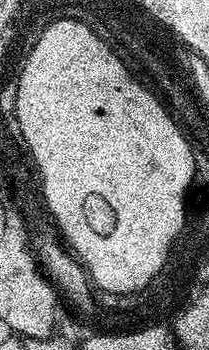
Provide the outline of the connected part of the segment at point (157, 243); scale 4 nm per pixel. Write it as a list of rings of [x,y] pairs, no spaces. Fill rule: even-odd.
[[[61,18],[44,27],[43,33],[30,46],[30,54],[26,62],[21,62],[19,75],[22,81],[22,130],[36,151],[38,166],[44,167],[44,175],[47,176],[46,197],[54,204],[56,215],[54,224],[89,280],[103,294],[107,294],[109,289],[138,289],[138,285],[142,285],[142,281],[146,281],[146,277],[150,277],[150,273],[162,265],[162,253],[166,253],[170,237],[174,237],[174,229],[178,229],[178,221],[182,221],[182,189],[186,189],[186,181],[190,181],[190,153],[186,153],[186,141],[182,141],[182,137],[178,137],[178,129],[166,121],[166,113],[154,105],[154,97],[146,97],[146,93],[142,93],[142,89],[138,89],[138,85],[126,77],[126,69],[122,69],[122,65],[110,57],[110,49],[106,49],[106,45],[102,45],[102,41],[98,41],[90,29],[82,29],[82,25],[74,25],[74,21]]]

